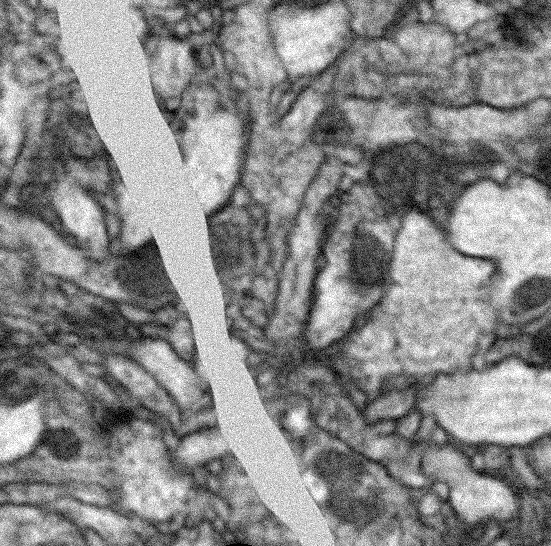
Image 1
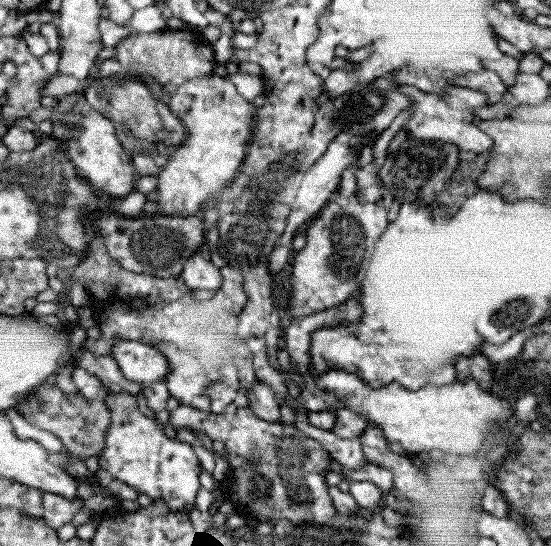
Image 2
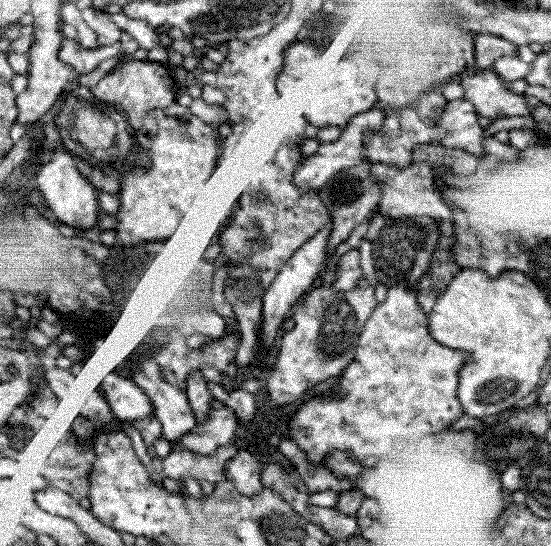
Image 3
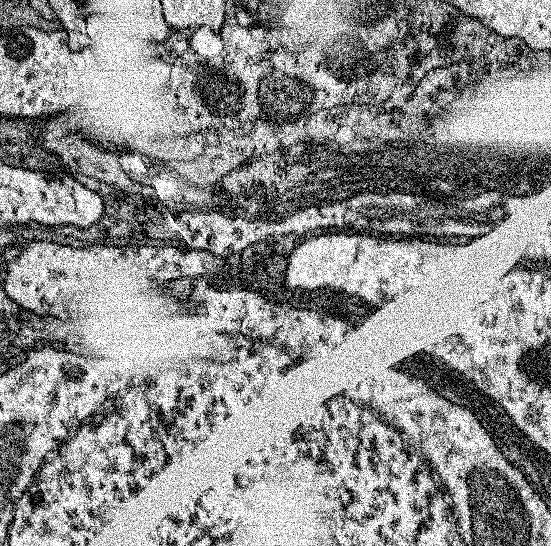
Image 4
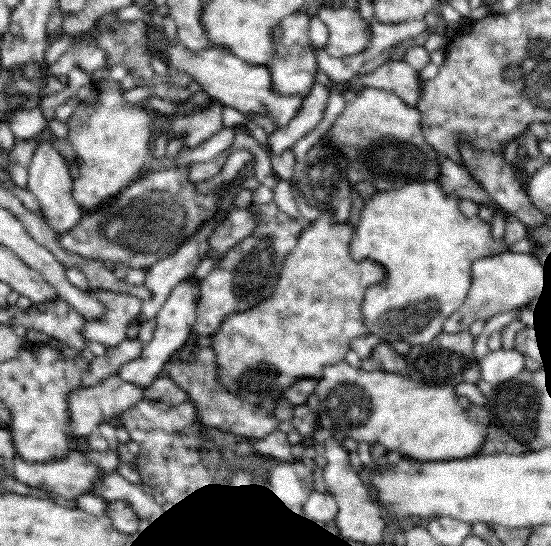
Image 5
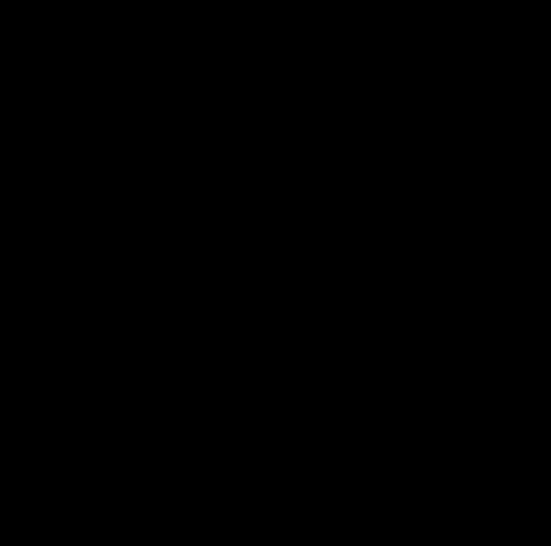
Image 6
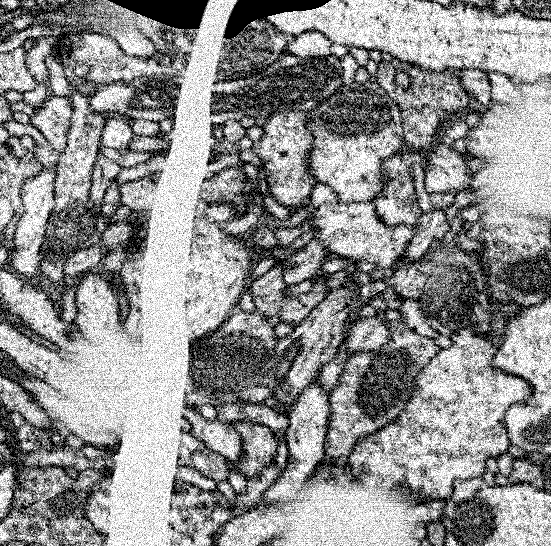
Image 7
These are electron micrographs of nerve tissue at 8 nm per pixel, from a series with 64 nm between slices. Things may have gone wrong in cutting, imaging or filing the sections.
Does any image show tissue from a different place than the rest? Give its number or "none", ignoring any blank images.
4

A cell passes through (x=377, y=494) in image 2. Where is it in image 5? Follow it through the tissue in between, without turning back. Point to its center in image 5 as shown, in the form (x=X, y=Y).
(x=321, y=507)

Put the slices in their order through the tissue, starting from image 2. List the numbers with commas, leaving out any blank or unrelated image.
2, 3, 1, 7, 5

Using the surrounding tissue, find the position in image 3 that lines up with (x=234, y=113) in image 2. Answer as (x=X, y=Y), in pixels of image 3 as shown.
(x=205, y=141)

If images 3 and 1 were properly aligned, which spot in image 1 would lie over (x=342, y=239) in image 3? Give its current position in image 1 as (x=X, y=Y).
(x=340, y=174)

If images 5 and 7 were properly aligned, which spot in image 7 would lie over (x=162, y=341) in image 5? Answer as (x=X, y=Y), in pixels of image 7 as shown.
(x=295, y=467)

